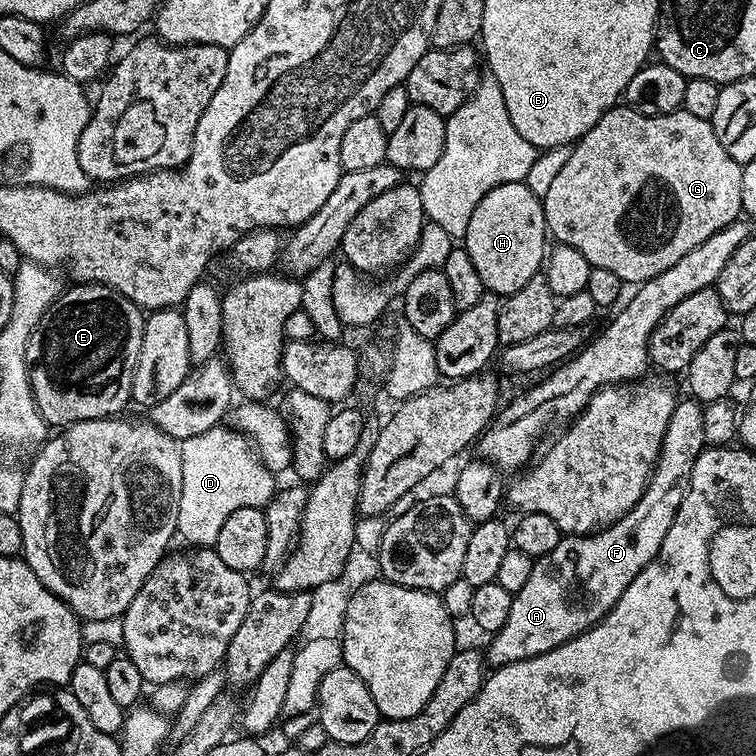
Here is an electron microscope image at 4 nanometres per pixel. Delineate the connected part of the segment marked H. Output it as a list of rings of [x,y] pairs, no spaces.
[[[527,183],[503,184],[494,190],[490,190],[486,194],[486,198],[482,198],[482,202],[478,202],[478,206],[474,206],[474,214],[470,214],[470,226],[466,226],[466,234],[462,237],[462,247],[470,254],[470,258],[474,261],[474,266],[478,270],[478,274],[482,278],[485,289],[489,292],[496,293],[497,296],[503,298],[514,294],[518,290],[522,290],[522,286],[526,286],[526,282],[530,282],[530,278],[534,278],[541,271],[542,265],[546,260],[546,247],[544,248],[544,236],[546,240],[546,229],[544,226],[544,205],[541,197],[535,196],[529,190]]]

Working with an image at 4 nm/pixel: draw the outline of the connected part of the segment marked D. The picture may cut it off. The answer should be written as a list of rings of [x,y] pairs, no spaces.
[[[217,426],[206,430],[206,434],[194,434],[194,438],[179,441],[180,457],[182,458],[182,490],[178,502],[178,522],[176,536],[185,540],[185,545],[198,548],[213,547],[222,531],[226,518],[234,514],[234,510],[243,508],[267,508],[272,497],[278,491],[277,477],[256,455],[252,441],[243,432],[235,428]]]

